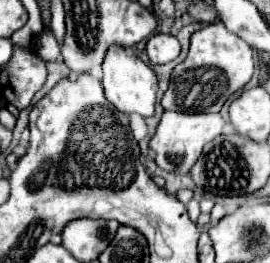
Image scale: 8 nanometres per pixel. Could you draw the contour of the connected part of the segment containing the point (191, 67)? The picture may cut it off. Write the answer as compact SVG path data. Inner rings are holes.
M221 22L207 24L191 36L189 54L173 68L171 84L161 104L165 110L175 112L219 112L225 100L251 80L253 70L253 48L237 34L231 34Z

